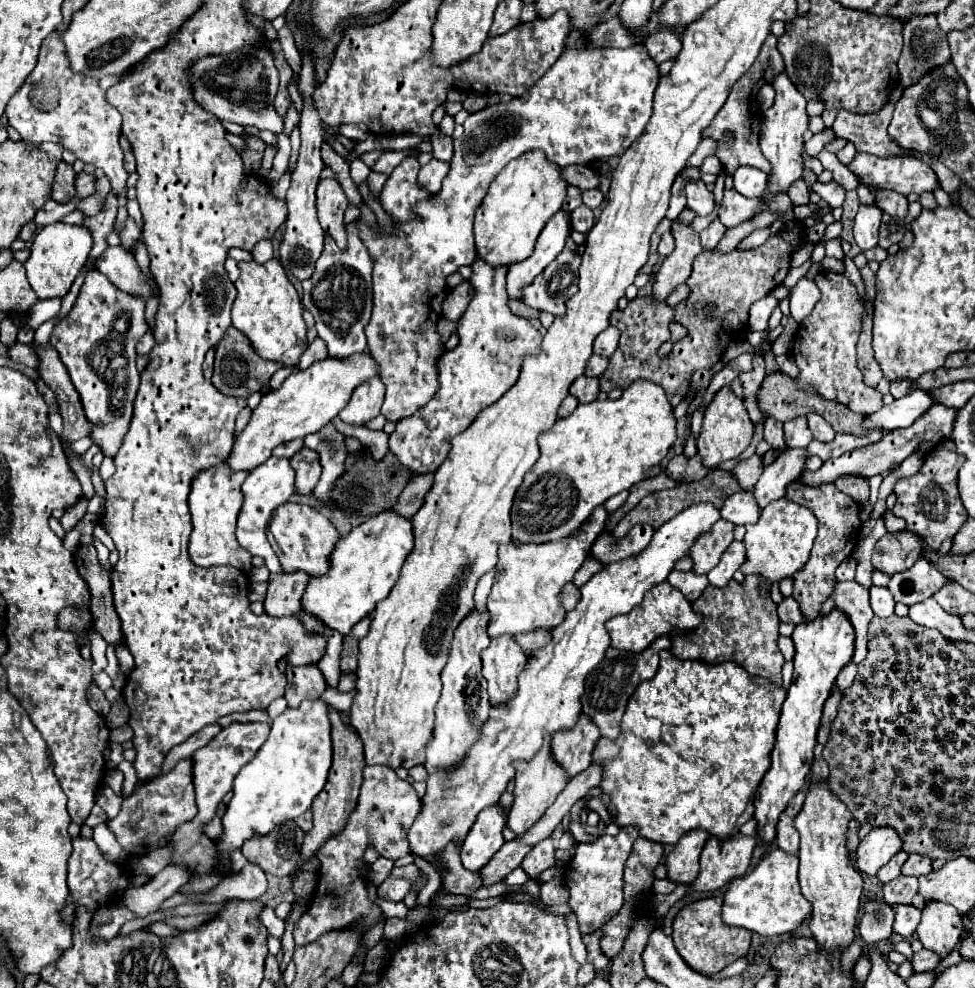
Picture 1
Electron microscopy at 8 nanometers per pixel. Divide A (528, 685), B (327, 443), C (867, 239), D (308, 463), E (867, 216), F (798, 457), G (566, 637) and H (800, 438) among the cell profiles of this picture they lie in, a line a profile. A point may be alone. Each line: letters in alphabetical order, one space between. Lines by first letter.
A G
B
C E
D
F
H

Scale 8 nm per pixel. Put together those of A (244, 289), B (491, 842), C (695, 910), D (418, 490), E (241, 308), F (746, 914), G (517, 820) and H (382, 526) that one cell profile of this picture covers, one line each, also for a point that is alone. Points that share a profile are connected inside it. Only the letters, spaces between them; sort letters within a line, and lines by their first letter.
A E
B
C
D
F
G
H

